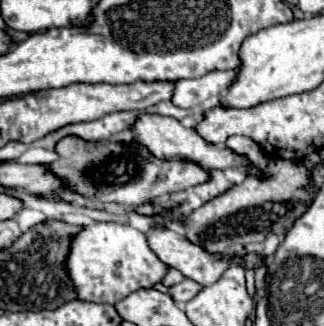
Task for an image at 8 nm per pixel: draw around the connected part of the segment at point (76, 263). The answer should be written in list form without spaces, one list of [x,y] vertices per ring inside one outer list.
[[[118,222],[82,226],[82,230],[70,238],[70,252],[64,266],[78,300],[106,304],[114,304],[134,290],[150,288],[160,282],[168,270],[168,266],[162,266],[162,262],[154,258],[154,252],[146,246],[146,236],[140,230]]]

